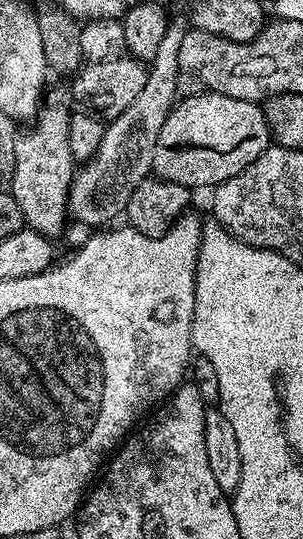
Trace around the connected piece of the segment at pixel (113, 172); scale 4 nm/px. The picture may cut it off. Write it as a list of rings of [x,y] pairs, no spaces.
[[[170,24],[164,40],[160,43],[160,51],[156,51],[156,59],[149,62],[148,83],[144,83],[144,91],[140,91],[136,100],[106,125],[100,147],[96,147],[89,161],[75,172],[74,182],[70,184],[68,213],[80,224],[106,227],[117,222],[114,220],[121,218],[126,212],[128,199],[132,199],[132,191],[140,187],[144,178],[151,176],[156,139],[160,139],[160,127],[164,127],[164,119],[168,119],[178,97],[178,56],[180,43],[184,43],[184,35],[188,31],[187,26],[183,25]]]

